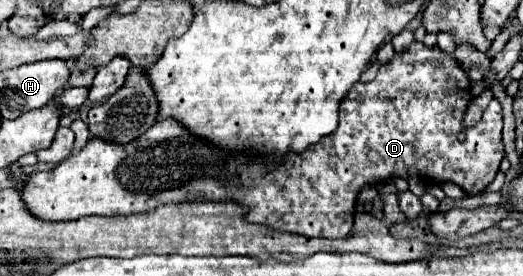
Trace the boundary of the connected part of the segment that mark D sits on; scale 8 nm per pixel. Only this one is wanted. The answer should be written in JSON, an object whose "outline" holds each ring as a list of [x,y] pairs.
{"outline":[[[411,42],[407,50],[397,52],[391,62],[381,64],[375,80],[357,82],[349,90],[347,98],[339,106],[339,126],[333,134],[321,138],[317,144],[303,152],[287,152],[281,162],[269,168],[269,162],[253,154],[251,150],[233,152],[219,148],[205,138],[191,134],[175,118],[157,120],[141,138],[133,142],[117,144],[101,138],[89,138],[89,142],[77,154],[65,158],[59,166],[45,172],[33,172],[21,190],[29,212],[43,220],[75,220],[91,214],[99,216],[127,216],[137,212],[155,210],[159,204],[169,202],[221,202],[229,200],[247,208],[245,220],[261,224],[279,232],[293,232],[303,236],[343,238],[353,228],[353,212],[359,192],[365,186],[377,186],[393,178],[419,176],[423,182],[453,182],[467,194],[479,194],[493,182],[503,160],[501,142],[501,104],[493,100],[479,124],[465,128],[463,116],[473,102],[471,82],[459,60],[439,46],[425,46],[423,42]]]}

